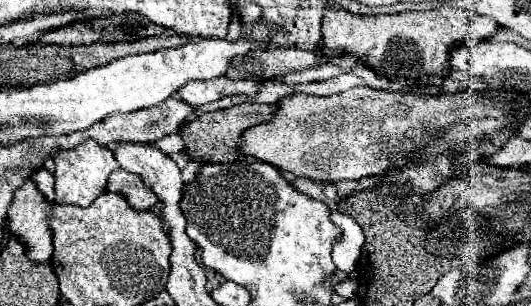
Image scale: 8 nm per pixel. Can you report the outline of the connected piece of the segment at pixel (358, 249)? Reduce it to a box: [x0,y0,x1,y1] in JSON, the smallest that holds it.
[330,209,366,273]

